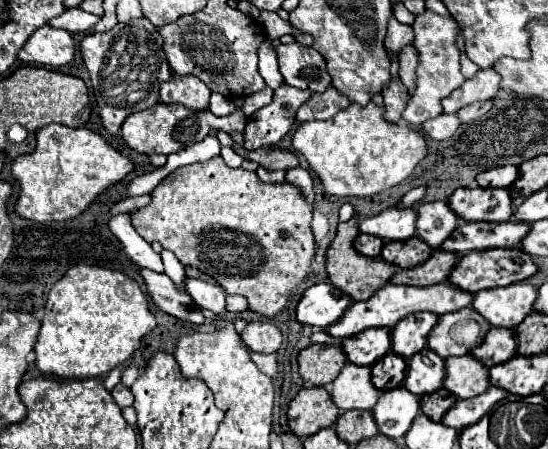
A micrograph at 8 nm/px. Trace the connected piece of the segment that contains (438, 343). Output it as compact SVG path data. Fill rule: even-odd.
M462 308L460 312L452 312L452 314L444 314L440 316L436 328L430 332L428 336L428 348L432 348L434 352L438 352L438 356L442 358L450 358L450 356L462 356L470 350L466 350L466 346L460 346L460 344L454 344L454 340L448 336L452 324L456 324L458 320L476 320L480 326L482 326L482 334L486 334L490 330L490 324L484 320L484 316L478 316L478 312L474 308Z

